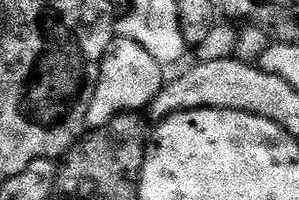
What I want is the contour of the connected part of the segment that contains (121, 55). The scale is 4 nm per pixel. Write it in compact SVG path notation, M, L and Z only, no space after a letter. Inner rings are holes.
M114 38L101 62L99 81L91 97L91 105L87 105L86 128L96 129L120 115L144 112L167 82L167 75L161 71L164 71L163 64L155 61L155 57L151 57L143 45L135 45L135 41L130 39Z

